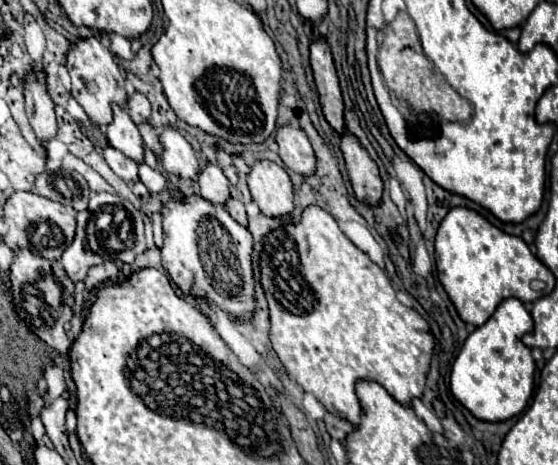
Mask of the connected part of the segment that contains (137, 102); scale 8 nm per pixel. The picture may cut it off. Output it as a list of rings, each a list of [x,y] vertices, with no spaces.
[[[135,91],[127,99],[127,111],[129,111],[129,115],[131,115],[131,119],[135,123],[143,123],[151,115],[151,105],[149,105],[149,101],[147,101],[147,97],[143,93]]]

